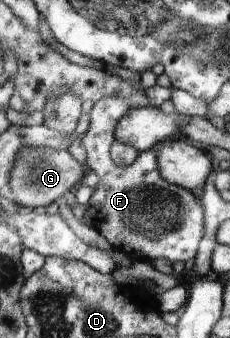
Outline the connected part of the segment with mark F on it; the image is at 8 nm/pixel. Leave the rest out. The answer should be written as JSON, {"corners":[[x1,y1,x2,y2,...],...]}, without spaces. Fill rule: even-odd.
{"corners":[[106,97,96,101,91,109,90,126,81,143,86,151,86,165,97,173,99,183,93,188,82,222,99,233,103,232,100,234,132,262,163,258,172,264,175,261,185,263,197,255,197,247,205,231,203,205,191,190,173,185,163,178,155,149,140,152,139,157,128,166,118,165,112,159,113,131,125,113,132,109,127,102,122,98]]}

